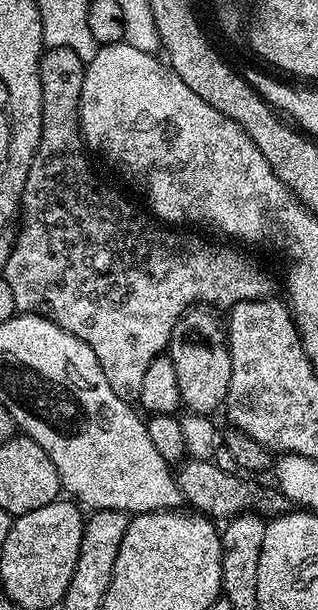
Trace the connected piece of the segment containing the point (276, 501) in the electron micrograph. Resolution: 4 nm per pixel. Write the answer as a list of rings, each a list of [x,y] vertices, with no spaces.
[[[185,460],[179,466],[175,474],[176,482],[180,488],[181,498],[189,501],[195,512],[213,519],[220,517],[231,519],[242,513],[255,513],[265,519],[281,517],[283,513],[289,512],[290,503],[285,499],[283,493],[275,487],[267,489],[264,485],[255,485],[252,481],[243,481],[240,477],[231,477],[222,466],[216,465],[215,460],[194,461]]]

